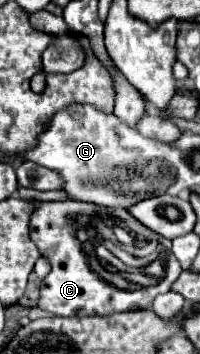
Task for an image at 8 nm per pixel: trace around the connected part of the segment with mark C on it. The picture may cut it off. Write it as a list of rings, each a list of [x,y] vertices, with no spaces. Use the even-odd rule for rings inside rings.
[[[34,200],[34,210],[30,214],[30,240],[38,246],[40,256],[44,256],[52,266],[52,272],[42,280],[42,286],[40,286],[40,298],[36,302],[40,310],[46,310],[54,316],[76,316],[76,318],[110,316],[116,312],[150,308],[158,294],[164,294],[170,290],[172,282],[182,272],[182,266],[178,264],[178,260],[174,260],[174,254],[170,252],[170,240],[156,234],[156,240],[166,250],[164,278],[156,286],[148,286],[146,290],[120,290],[114,284],[100,278],[100,274],[94,272],[88,264],[88,258],[82,252],[82,244],[78,242],[78,216],[82,214],[84,216],[100,214],[100,216],[116,216],[120,220],[136,220],[128,214],[128,210],[122,210],[122,208],[106,208],[106,206],[80,202],[80,200],[64,200],[64,202]]]

